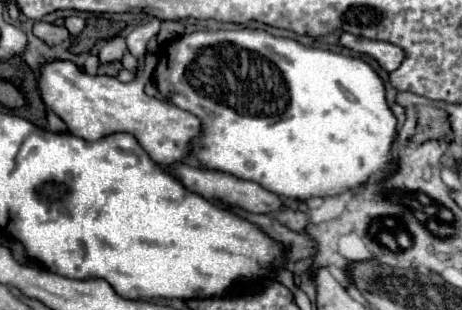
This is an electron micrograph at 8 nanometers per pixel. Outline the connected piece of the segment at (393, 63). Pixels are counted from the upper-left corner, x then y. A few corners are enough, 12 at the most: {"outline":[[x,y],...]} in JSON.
{"outline":[[342,33],[340,45],[370,55],[388,73],[402,63],[402,49]]}

